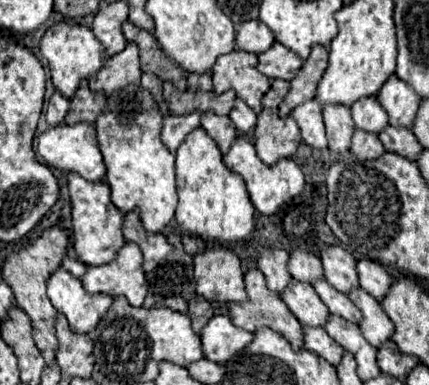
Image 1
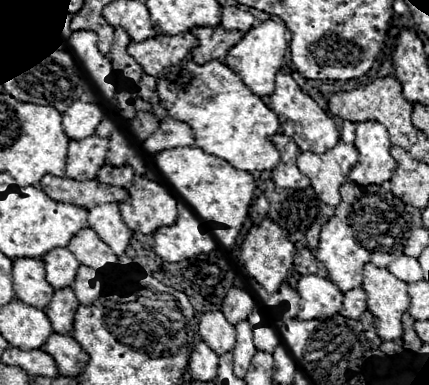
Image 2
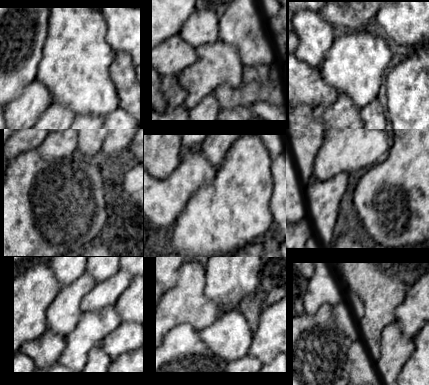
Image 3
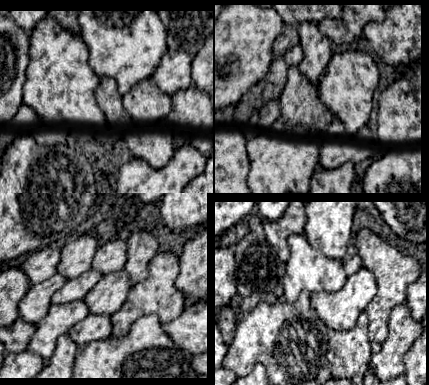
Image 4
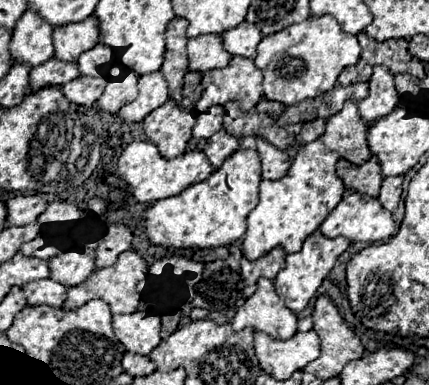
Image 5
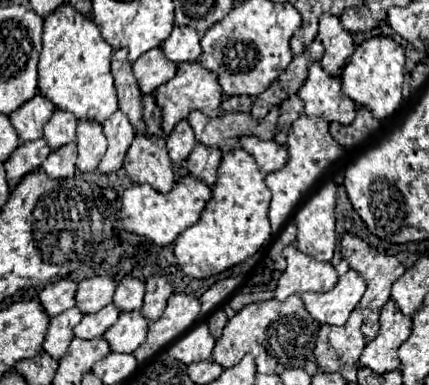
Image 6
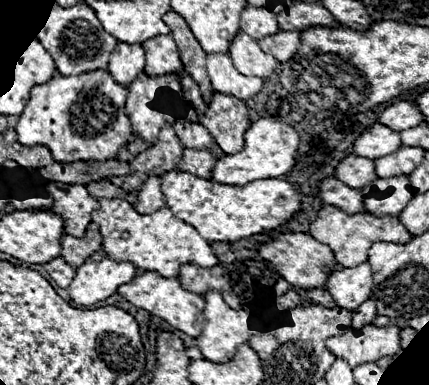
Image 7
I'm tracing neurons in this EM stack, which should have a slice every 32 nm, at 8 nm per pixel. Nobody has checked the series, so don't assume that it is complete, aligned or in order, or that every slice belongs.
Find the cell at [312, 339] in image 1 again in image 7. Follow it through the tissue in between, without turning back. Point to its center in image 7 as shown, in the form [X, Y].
[421, 214]

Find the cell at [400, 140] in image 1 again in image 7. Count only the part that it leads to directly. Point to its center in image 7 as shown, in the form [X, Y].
[301, 16]

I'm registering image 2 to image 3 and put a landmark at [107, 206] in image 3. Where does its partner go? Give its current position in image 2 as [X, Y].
[175, 288]

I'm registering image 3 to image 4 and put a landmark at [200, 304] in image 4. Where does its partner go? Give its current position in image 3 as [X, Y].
[231, 315]

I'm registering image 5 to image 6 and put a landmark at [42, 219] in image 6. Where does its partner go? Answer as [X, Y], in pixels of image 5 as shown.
[43, 134]

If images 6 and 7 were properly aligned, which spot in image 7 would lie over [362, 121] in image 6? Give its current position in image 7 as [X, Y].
[69, 242]

